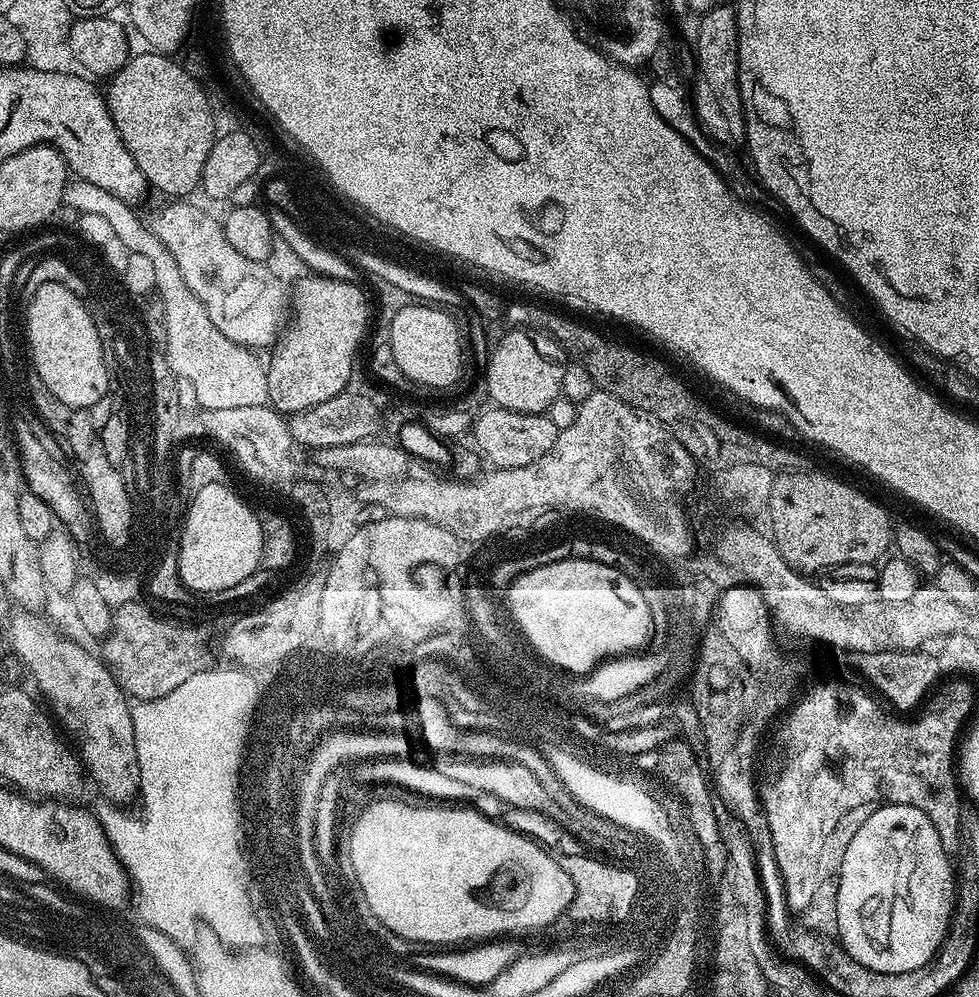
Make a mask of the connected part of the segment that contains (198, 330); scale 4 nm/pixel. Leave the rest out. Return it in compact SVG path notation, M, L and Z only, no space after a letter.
M75 178L69 179L64 186L63 203L69 204L76 214L99 214L104 221L110 222L128 252L146 254L146 258L154 262L156 292L164 309L164 320L169 325L171 358L181 368L181 372L189 375L197 405L201 409L237 409L238 406L268 404L268 373L262 360L256 357L259 355L253 349L244 348L226 338L226 334L222 334L222 330L210 322L202 302L198 302L190 286L186 286L182 270L178 270L178 262L174 262L174 254L170 254L170 250L158 242L142 216L140 220L133 205L122 202L122 198L114 198L114 194L102 190L102 186L94 186L94 182Z

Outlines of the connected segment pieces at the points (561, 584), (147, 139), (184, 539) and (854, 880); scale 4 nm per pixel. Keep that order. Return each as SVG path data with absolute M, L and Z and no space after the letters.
M596 560L550 562L522 573L508 587L512 589L511 610L518 617L523 632L528 632L537 655L548 652L547 663L556 668L561 664L587 667L587 664L592 664L593 658L603 662L609 658L636 654L652 639L651 616L646 601L631 578L616 567L600 564Z
M143 50L129 55L128 61L111 77L112 85L106 88L106 99L110 118L114 118L114 126L122 134L122 142L126 150L134 158L138 170L148 180L153 189L165 192L168 198L188 198L192 191L200 188L202 170L206 166L206 158L210 158L212 144L216 140L214 122L211 120L209 93L200 89L201 81L196 80L184 68L183 63L176 64L171 55Z
M227 483L212 484L212 485L202 485L195 489L196 497L190 500L190 503L186 508L186 515L183 517L183 532L181 534L180 540L180 578L181 582L184 583L185 587L189 589L190 592L195 593L207 593L211 594L213 592L220 592L226 590L228 587L238 586L240 582L244 579L250 578L256 572L261 571L262 565L260 559L262 558L262 542L264 541L264 531L260 525L261 517L257 515L254 511L252 513L252 508L235 492L234 489L228 488Z
M882 804L874 808L870 818L859 827L850 841L850 846L846 849L840 872L841 881L838 882L837 924L834 932L838 942L848 951L854 962L882 974L906 974L910 970L925 968L936 957L944 944L944 937L949 933L949 925L953 921L953 913L957 905L958 876L952 873L952 864L948 860L951 860L950 853L942 846L942 838L938 838L938 830L934 830L934 822L930 822L930 818L922 814L922 810L909 804Z

